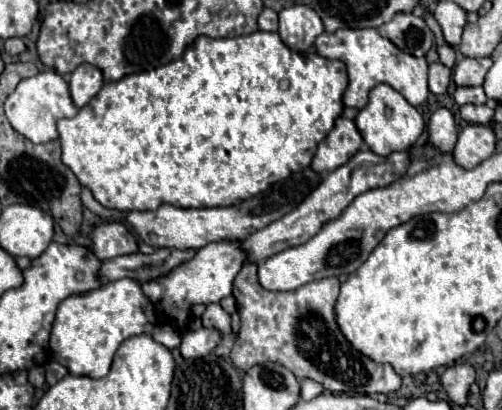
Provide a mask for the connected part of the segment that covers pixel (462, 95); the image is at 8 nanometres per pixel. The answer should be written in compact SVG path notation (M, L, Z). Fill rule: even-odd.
M458 87L454 91L454 101L458 105L466 105L466 103L486 103L486 93L482 87Z

